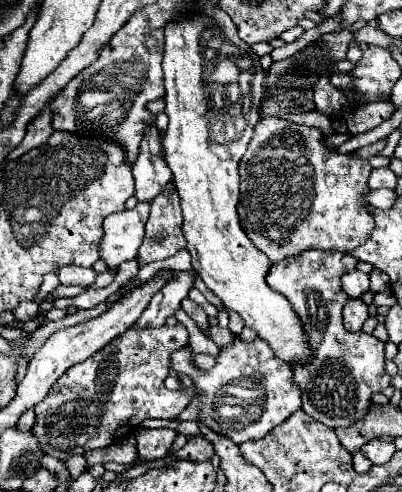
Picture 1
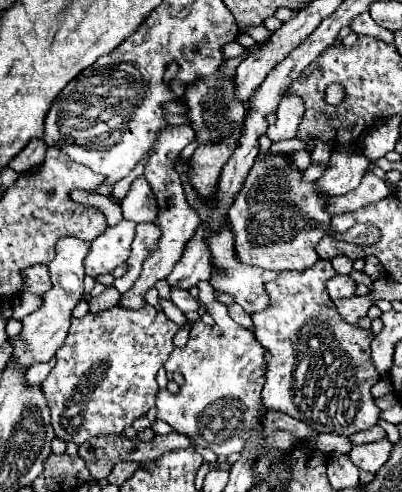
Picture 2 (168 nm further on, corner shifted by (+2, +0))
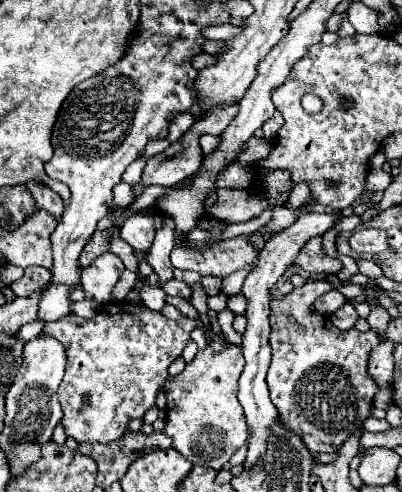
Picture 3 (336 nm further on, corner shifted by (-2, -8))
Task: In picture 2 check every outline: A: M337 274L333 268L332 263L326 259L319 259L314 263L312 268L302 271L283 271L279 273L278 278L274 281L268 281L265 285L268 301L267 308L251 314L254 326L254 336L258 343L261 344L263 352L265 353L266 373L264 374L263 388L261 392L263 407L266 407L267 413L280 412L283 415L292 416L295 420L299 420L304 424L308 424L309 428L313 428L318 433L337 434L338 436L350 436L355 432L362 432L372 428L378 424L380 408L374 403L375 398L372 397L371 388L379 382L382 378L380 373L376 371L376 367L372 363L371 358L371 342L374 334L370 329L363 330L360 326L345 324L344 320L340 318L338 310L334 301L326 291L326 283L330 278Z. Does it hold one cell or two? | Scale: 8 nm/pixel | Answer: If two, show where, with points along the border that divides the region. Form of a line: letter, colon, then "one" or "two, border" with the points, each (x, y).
A: one

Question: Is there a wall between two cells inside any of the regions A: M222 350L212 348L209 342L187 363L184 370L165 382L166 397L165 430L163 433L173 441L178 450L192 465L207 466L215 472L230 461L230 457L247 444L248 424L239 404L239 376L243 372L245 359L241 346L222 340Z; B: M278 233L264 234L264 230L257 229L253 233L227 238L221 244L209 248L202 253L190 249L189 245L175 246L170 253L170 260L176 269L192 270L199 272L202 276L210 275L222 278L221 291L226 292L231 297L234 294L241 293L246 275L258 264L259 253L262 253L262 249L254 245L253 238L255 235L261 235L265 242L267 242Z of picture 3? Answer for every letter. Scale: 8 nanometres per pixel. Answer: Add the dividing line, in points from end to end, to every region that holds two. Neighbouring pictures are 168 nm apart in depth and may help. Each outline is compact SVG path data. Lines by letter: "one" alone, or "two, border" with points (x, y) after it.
A: one
B: two, border (251, 268), (245, 266), (241, 270), (237, 270), (222, 279)

